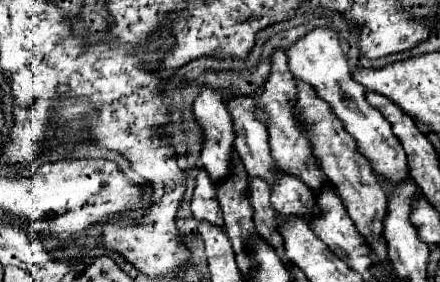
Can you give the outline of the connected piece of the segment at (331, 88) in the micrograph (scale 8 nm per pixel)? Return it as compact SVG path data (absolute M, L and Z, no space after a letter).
M315 28L307 32L305 36L301 36L295 44L287 48L287 58L289 58L289 70L293 70L293 76L311 84L315 92L343 120L345 130L357 140L359 152L371 162L375 174L393 182L399 182L409 176L407 158L401 148L401 142L391 132L391 124L381 116L381 112L365 100L365 86L353 82L347 56L341 48L337 32L329 28Z

